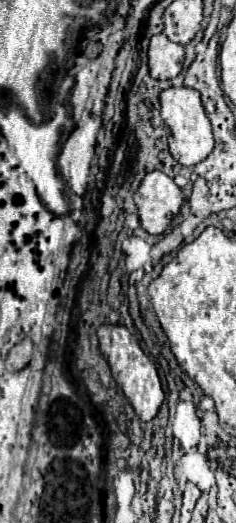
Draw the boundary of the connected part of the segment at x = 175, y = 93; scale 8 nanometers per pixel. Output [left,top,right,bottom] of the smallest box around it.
[160,86,214,166]

